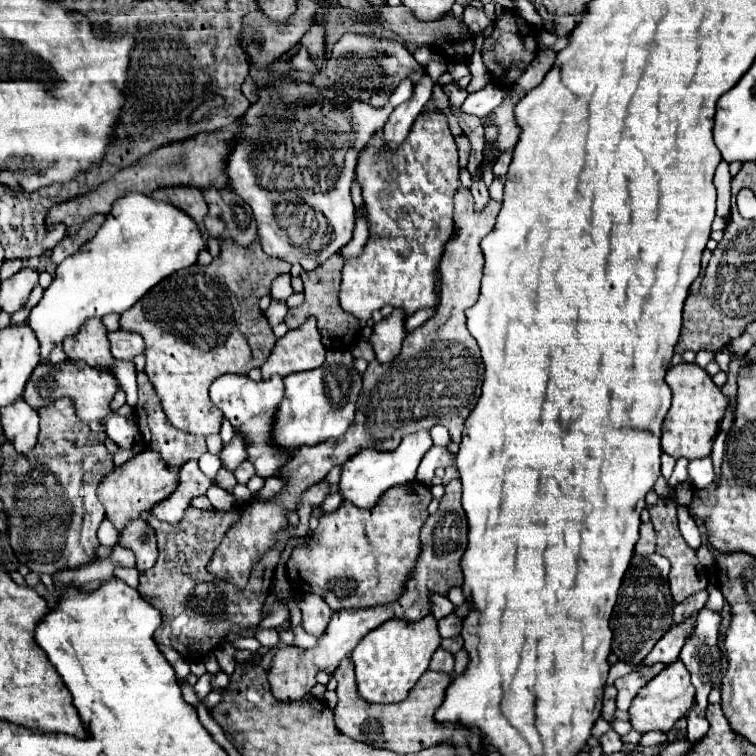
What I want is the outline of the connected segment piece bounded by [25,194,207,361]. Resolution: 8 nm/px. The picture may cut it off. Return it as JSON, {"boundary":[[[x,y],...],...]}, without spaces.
{"boundary":[[[127,194],[119,198],[113,204],[113,210],[109,212],[107,220],[99,228],[97,236],[85,242],[77,254],[73,254],[71,258],[65,258],[57,266],[53,282],[45,288],[43,298],[29,312],[29,318],[25,320],[25,324],[35,332],[35,338],[41,344],[41,360],[47,360],[51,350],[63,344],[65,338],[79,334],[79,328],[89,318],[95,318],[95,316],[101,318],[111,312],[121,314],[127,308],[131,308],[155,284],[159,284],[163,278],[171,276],[177,270],[193,266],[197,262],[197,252],[203,248],[207,248],[207,244],[201,238],[199,226],[185,212],[171,206],[169,202],[159,202],[145,194]]]}

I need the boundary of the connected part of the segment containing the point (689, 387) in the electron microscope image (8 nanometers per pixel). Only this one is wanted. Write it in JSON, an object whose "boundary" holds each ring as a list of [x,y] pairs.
{"boundary":[[[681,362],[673,368],[669,368],[665,382],[669,384],[673,392],[673,404],[665,416],[663,422],[663,436],[661,436],[661,446],[663,452],[667,452],[673,458],[703,458],[711,452],[713,440],[719,432],[719,424],[723,420],[725,408],[727,408],[727,398],[725,394],[715,386],[711,376],[699,368],[697,364],[687,364]]]}

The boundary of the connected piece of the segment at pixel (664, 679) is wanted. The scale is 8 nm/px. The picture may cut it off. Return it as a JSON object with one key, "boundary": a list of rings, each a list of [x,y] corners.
{"boundary":[[[677,660],[675,664],[669,664],[663,668],[663,672],[659,672],[659,676],[655,676],[647,686],[643,686],[635,700],[631,702],[629,708],[629,720],[633,730],[645,734],[651,730],[659,730],[659,732],[667,732],[671,730],[671,726],[683,718],[687,714],[687,710],[693,706],[693,696],[695,696],[695,688],[691,686],[690,674],[683,666],[681,660]]]}

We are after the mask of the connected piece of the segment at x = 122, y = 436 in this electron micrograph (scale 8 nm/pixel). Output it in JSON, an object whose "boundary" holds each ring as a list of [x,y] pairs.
{"boundary":[[[111,414],[105,422],[105,434],[117,442],[119,448],[123,450],[129,450],[133,446],[133,440],[135,440],[135,434],[137,434],[137,428],[131,426],[127,422],[125,416],[119,416],[119,414]]]}

